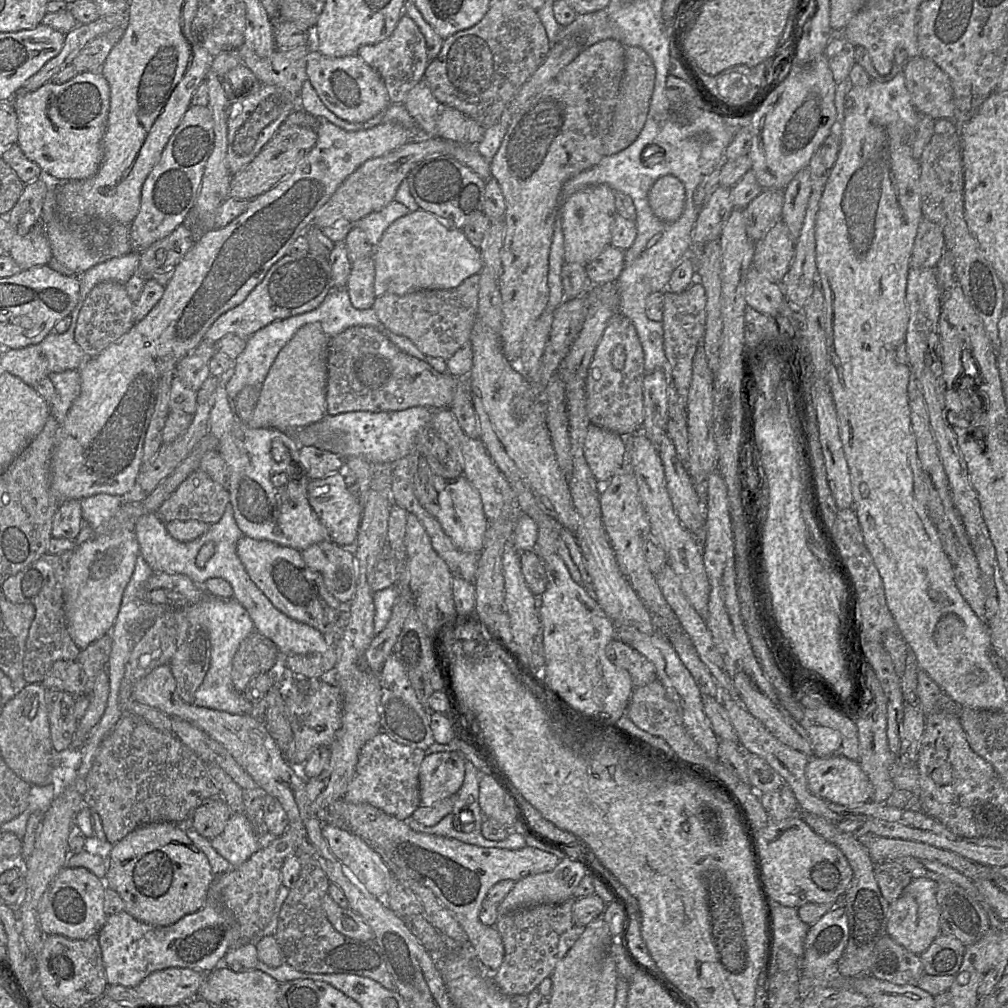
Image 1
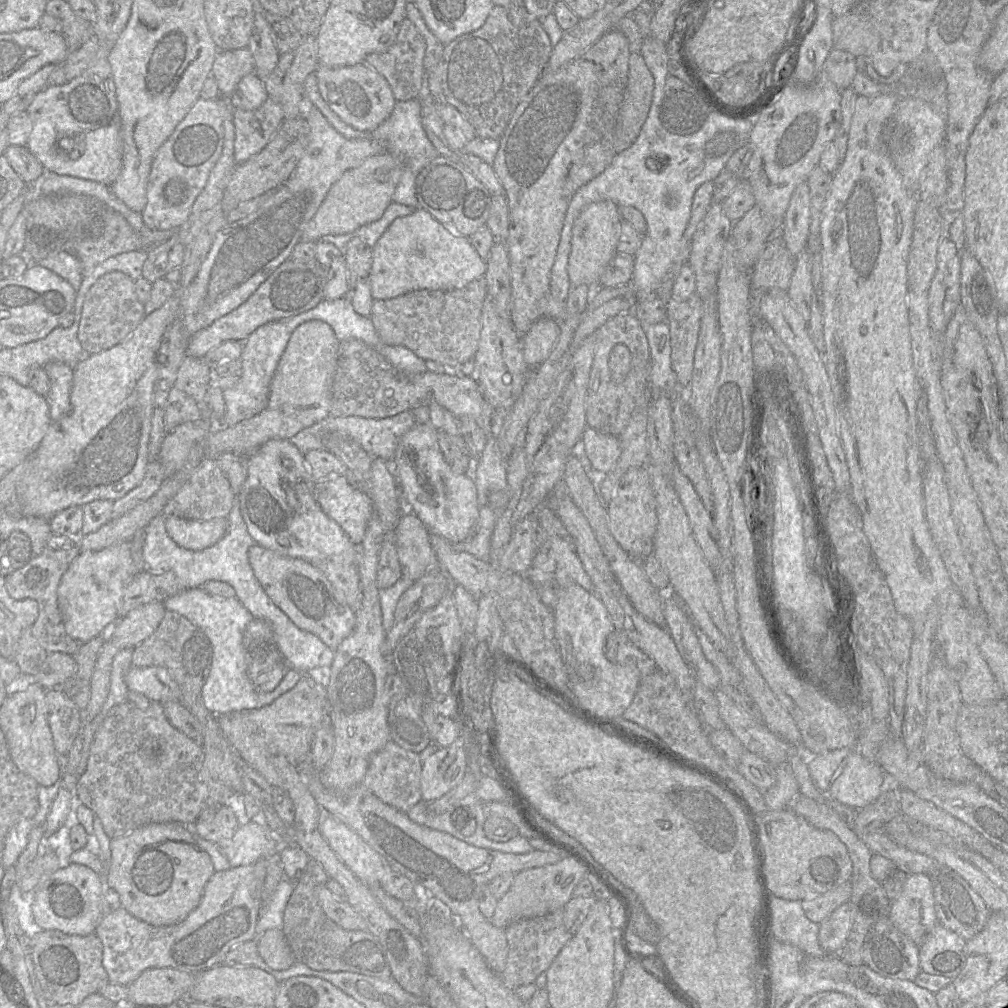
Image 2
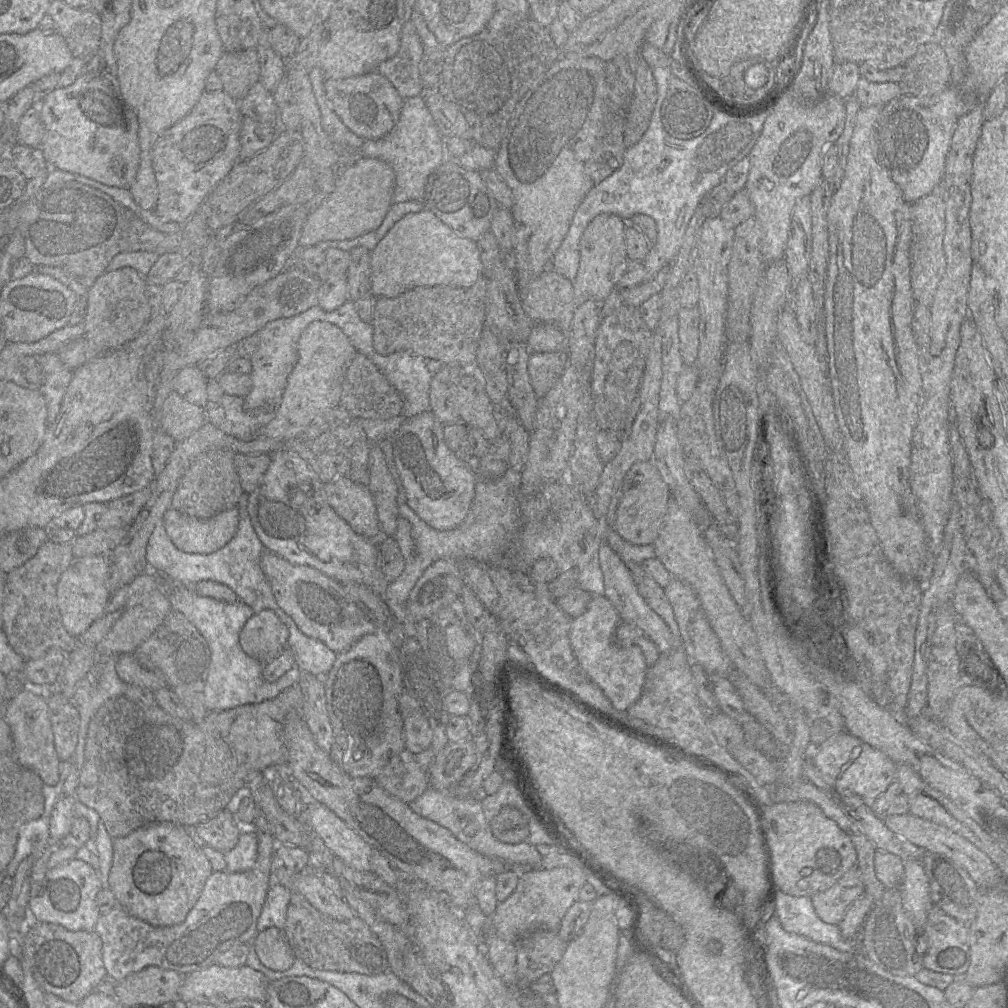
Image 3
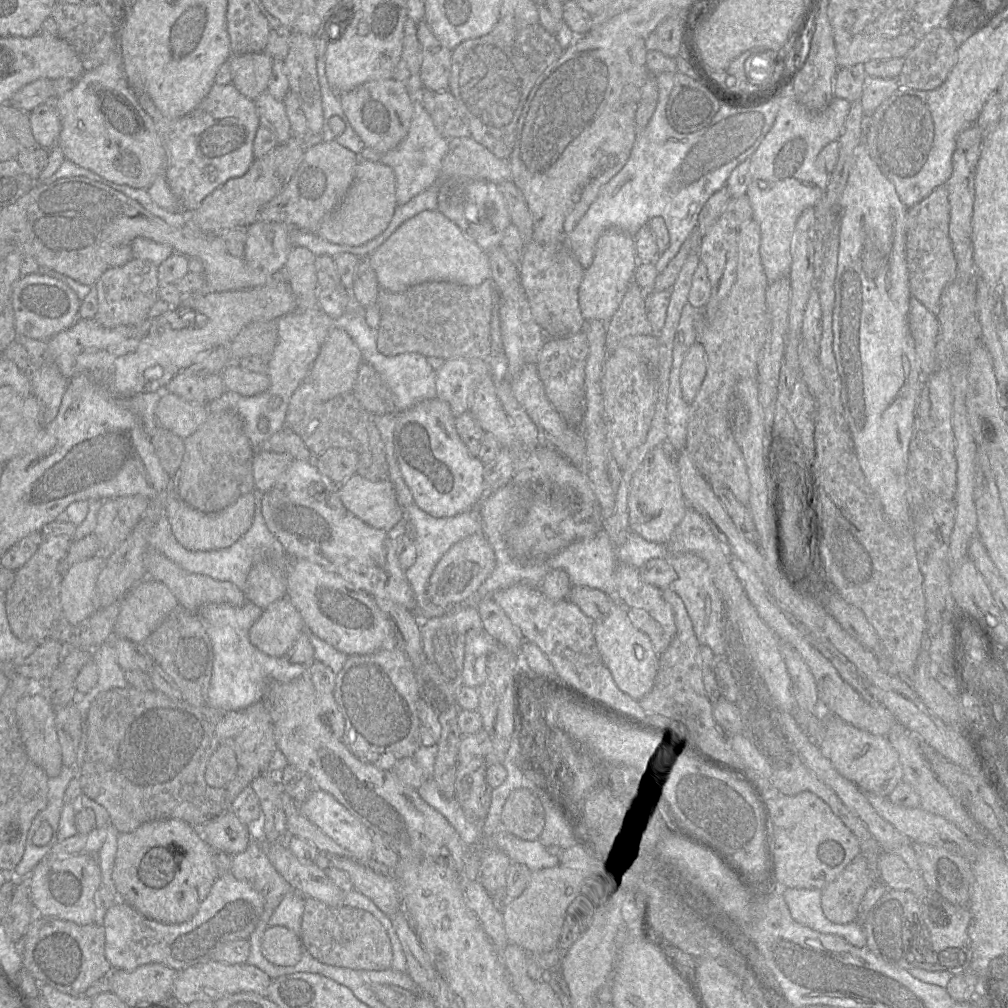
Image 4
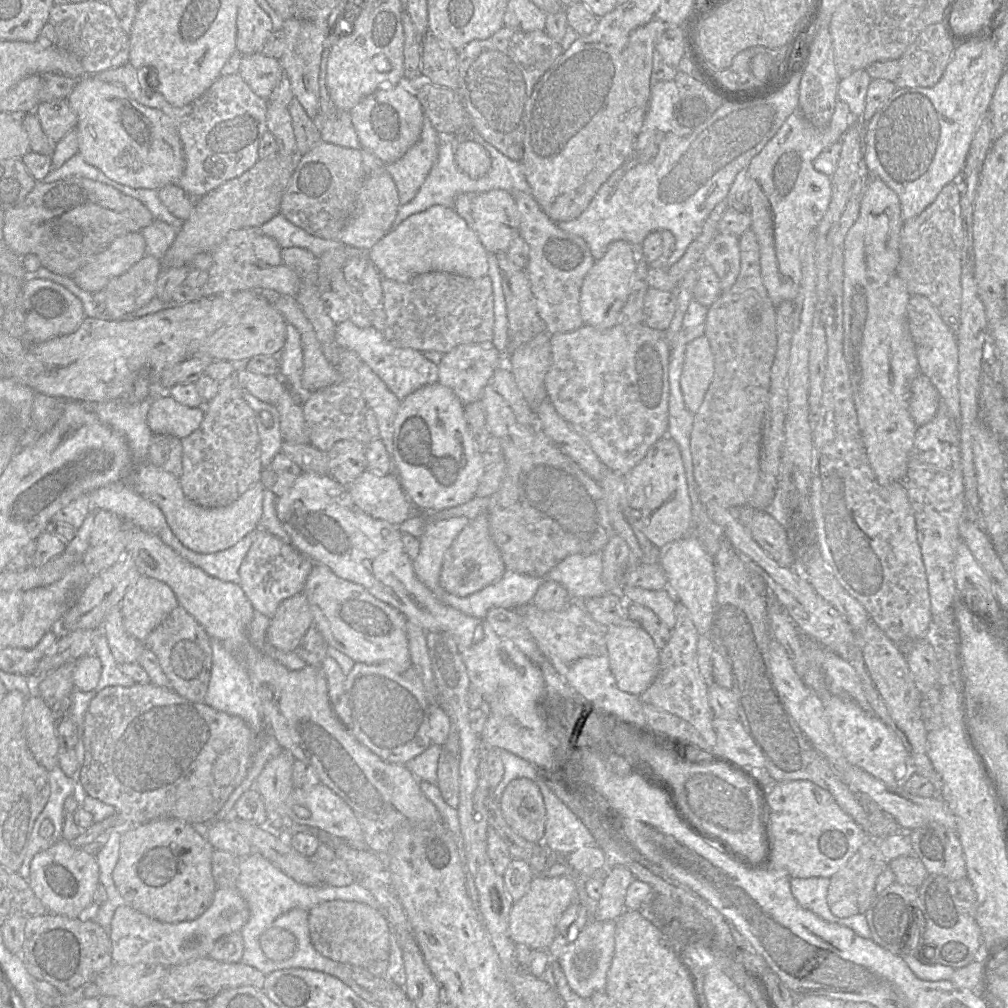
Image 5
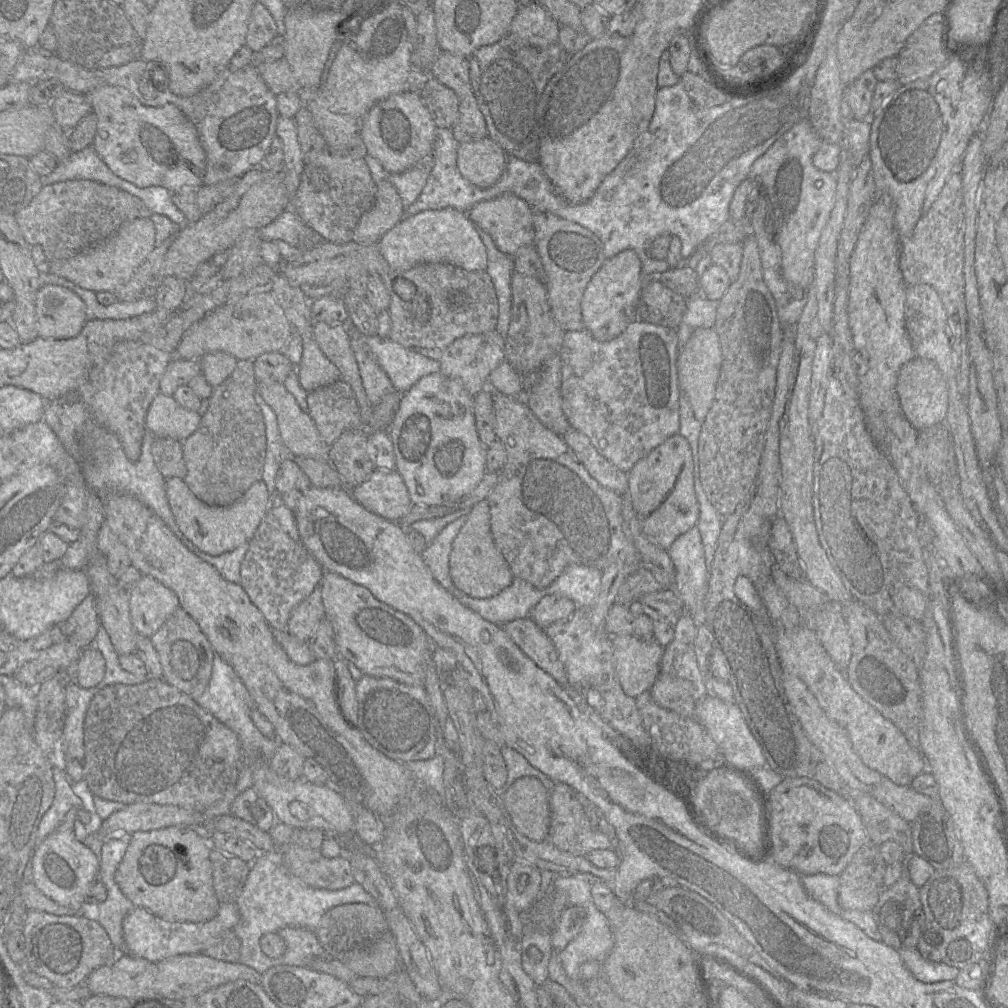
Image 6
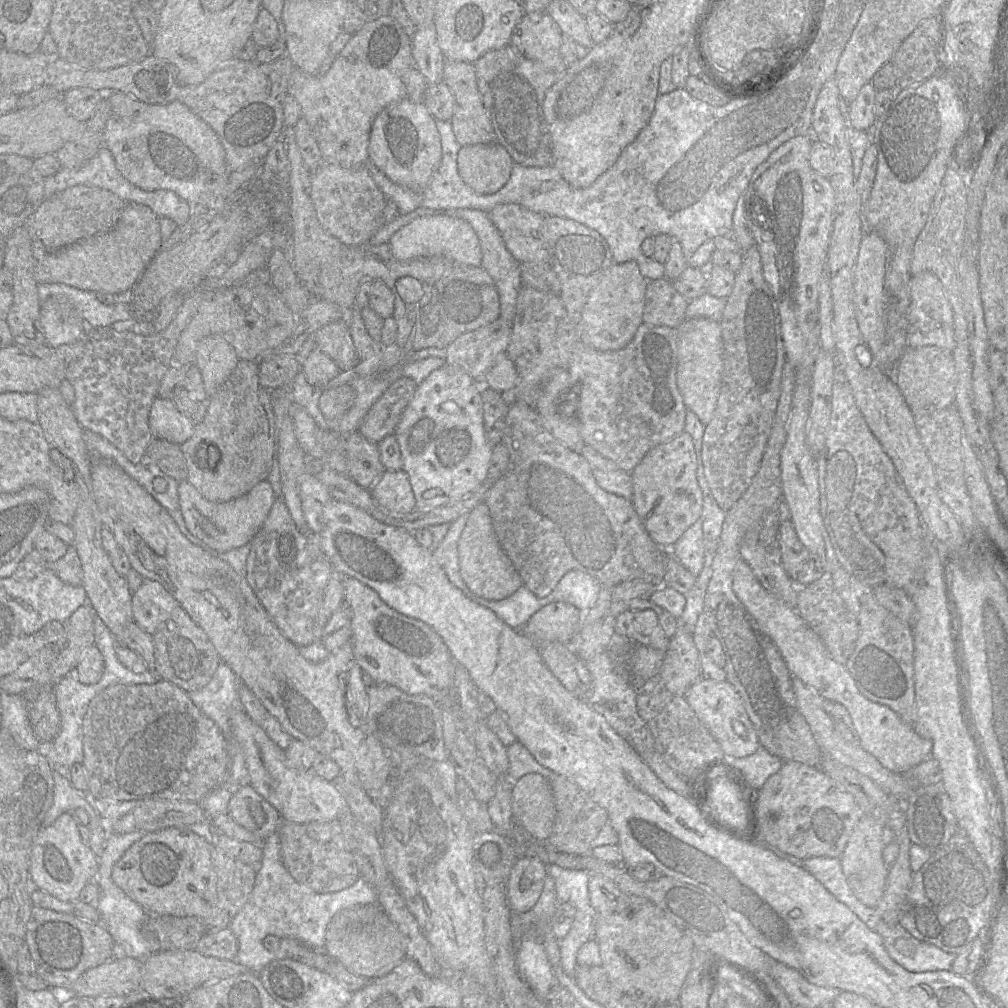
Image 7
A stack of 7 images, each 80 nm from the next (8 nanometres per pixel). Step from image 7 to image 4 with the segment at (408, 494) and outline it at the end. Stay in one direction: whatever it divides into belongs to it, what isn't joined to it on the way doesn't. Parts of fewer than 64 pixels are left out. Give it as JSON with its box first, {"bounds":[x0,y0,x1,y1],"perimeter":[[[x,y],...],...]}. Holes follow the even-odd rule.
{"bounds":[337,474,404,531],"perimeter":[[[354,474],[337,484],[345,508],[374,528],[389,531],[404,516],[389,478],[372,481]]]}

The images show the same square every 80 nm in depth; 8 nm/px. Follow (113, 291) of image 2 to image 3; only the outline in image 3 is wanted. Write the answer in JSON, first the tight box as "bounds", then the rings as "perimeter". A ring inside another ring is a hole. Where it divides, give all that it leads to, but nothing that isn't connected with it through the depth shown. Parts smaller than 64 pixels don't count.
{"bounds":[85,267,153,349],"perimeter":[[[131,267],[104,272],[88,288],[85,335],[97,345],[115,349],[134,338],[153,315],[145,296],[146,277]]]}

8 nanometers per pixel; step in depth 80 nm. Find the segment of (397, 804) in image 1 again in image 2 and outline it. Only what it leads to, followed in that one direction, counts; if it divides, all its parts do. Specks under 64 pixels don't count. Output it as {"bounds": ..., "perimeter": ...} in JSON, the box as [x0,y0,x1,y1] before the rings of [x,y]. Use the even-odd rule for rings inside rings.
{"bounds":[361,740,421,813],"perimeter":[[[390,740],[371,757],[361,786],[387,805],[406,813],[421,800],[421,768],[419,754],[407,751]]]}

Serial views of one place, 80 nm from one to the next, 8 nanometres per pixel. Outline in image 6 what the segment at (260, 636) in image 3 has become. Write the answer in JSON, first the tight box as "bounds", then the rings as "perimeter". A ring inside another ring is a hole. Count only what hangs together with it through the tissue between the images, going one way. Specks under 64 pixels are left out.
{"bounds":[287,587,325,641],"perimeter":[[[317,587],[292,611],[287,625],[287,632],[301,641],[307,641],[316,626],[324,620],[325,611],[321,592]]]}

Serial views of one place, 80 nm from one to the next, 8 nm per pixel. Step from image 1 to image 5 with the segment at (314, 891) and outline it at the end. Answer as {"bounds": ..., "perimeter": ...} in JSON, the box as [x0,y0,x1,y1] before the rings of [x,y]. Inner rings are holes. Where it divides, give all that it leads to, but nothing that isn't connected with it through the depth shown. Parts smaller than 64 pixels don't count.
{"bounds":[308,900,390,967],"perimeter":[[[341,900],[322,902],[308,911],[308,926],[311,943],[326,958],[359,967],[388,961],[390,926],[377,909],[364,903]]]}

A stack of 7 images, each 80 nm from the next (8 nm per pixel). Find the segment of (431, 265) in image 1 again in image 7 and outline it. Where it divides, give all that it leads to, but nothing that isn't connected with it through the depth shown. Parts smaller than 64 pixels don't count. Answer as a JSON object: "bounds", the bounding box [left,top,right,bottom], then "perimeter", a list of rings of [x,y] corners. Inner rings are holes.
{"bounds":[388,213,483,266],"perimeter":[[[446,213],[416,218],[399,229],[390,238],[388,244],[394,257],[398,260],[443,255],[469,266],[482,265],[483,254],[480,240],[473,227],[467,221]]]}

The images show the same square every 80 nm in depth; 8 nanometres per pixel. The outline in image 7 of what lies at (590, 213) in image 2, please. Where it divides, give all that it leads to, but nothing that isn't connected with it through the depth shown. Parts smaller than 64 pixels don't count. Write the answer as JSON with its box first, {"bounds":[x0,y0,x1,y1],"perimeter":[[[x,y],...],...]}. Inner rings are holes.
{"bounds":[577,262,648,351],"perimeter":[[[637,262],[613,263],[591,290],[584,305],[582,319],[577,325],[581,341],[599,351],[623,349],[643,323],[648,283]]]}

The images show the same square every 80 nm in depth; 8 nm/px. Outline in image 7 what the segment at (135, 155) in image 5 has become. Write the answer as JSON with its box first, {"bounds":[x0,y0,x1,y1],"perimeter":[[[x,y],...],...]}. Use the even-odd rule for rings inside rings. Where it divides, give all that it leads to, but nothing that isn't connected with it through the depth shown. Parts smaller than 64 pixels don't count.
{"bounds":[103,91,237,213],"perimeter":[[[115,91],[105,94],[105,98],[110,104],[110,117],[103,130],[103,147],[111,151],[117,169],[131,184],[146,191],[170,190],[189,204],[201,204],[215,213],[237,203],[224,198],[230,171],[217,134],[185,104],[177,100],[164,105],[146,104]]]}

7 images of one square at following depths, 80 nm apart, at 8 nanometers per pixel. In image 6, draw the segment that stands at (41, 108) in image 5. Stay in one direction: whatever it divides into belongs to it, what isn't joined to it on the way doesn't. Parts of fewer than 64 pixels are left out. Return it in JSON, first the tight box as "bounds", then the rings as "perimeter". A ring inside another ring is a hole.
{"bounds":[50,91,91,131],"perimeter":[[[64,91],[50,103],[55,124],[65,131],[71,131],[79,122],[91,112],[91,105],[85,94]]]}

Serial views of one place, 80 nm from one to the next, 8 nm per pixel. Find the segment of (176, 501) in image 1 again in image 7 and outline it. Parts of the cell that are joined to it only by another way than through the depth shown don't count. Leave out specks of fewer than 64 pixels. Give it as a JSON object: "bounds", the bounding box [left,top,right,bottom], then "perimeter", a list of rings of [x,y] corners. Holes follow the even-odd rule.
{"bounds":[180,360,274,503],"perimeter":[[[239,360],[233,373],[210,397],[206,415],[196,424],[193,435],[180,445],[188,468],[186,481],[211,502],[223,503],[239,498],[257,483],[267,479],[274,456],[274,438],[270,434],[269,421],[259,401],[260,388],[258,362]]]}

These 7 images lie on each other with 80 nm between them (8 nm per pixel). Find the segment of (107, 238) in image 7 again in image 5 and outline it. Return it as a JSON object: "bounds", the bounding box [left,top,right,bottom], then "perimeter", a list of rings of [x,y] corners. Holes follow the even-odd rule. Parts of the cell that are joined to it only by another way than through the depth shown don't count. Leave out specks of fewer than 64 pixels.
{"bounds":[71,232,145,294],"perimeter":[[[141,232],[126,233],[76,270],[71,278],[91,294],[103,291],[112,278],[124,274],[144,256],[145,239]]]}

